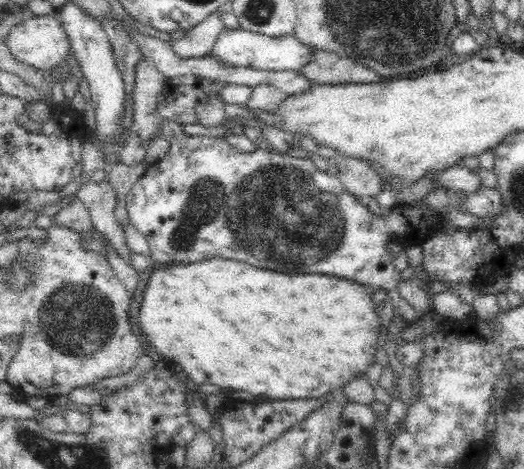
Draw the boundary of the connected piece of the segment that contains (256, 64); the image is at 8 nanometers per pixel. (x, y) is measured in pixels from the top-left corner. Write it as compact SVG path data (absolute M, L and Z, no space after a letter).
M225 29L215 41L210 50L220 60L228 62L235 67L247 67L255 70L284 71L292 70L300 72L314 57L314 49L301 42L294 33L282 37L270 37L266 34L254 33L238 29Z

